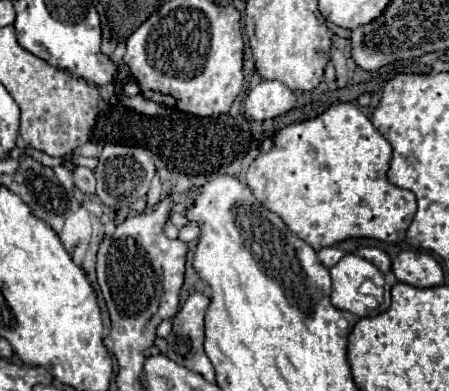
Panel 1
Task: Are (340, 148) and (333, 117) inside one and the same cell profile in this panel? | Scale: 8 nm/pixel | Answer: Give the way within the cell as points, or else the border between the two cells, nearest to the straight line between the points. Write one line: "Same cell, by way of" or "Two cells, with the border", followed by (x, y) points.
Same cell, by way of (339, 133)

